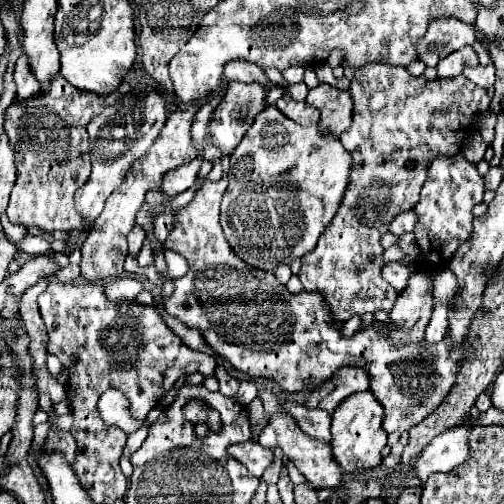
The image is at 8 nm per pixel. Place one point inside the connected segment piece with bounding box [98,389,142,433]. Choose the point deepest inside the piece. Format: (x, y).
(113, 406)

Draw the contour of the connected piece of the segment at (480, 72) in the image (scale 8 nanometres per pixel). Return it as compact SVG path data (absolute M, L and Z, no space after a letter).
M494 65L468 67L468 69L464 69L464 75L466 75L472 83L476 83L476 85L480 85L480 87L484 87L484 89L490 89L490 87L494 85Z

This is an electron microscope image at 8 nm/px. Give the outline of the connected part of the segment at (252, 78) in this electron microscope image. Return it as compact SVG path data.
M230 61L224 67L224 77L228 81L242 81L242 83L260 83L268 87L268 77L258 65L252 65L248 61Z

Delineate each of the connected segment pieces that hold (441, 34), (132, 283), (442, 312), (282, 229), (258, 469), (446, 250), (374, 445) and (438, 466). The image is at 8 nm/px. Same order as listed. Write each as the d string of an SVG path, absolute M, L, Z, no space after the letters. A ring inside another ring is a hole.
M440 17L432 21L424 39L420 39L418 53L428 67L436 67L448 53L476 43L476 25L464 23L456 17Z
M132 275L116 277L106 283L106 293L108 293L108 299L112 301L134 301L142 289L144 289L144 283Z
M436 303L432 311L432 319L426 327L426 341L430 343L440 341L446 329L448 329L448 303Z
M274 105L266 107L256 115L240 145L230 155L230 185L222 197L220 223L232 251L248 265L266 273L272 273L282 263L290 265L296 257L312 251L344 199L350 169L352 155L346 153L338 137L332 133L322 133L316 125L302 127L284 117L284 113L280 113Z
M244 441L244 443L230 445L228 453L236 461L240 461L248 469L248 473L254 475L254 477L262 477L264 469L270 467L272 461L274 461L272 449L266 449L260 443L254 443L254 441Z
M462 153L456 157L436 157L428 169L428 179L420 191L420 201L414 207L418 217L414 235L418 245L422 247L424 255L418 261L398 261L384 265L384 281L388 281L396 291L406 287L410 273L416 269L440 269L446 265L458 247L472 235L474 215L472 209L482 201L484 195L484 181L474 163L470 163Z
M370 391L354 393L338 405L332 415L332 455L344 471L352 473L354 469L372 469L382 463L382 449L386 447L388 435L384 433L382 421L384 407Z
M456 425L440 433L440 437L434 437L428 449L424 449L424 453L412 463L414 475L420 477L420 481L424 483L430 473L452 471L454 467L468 461L470 429L472 429L470 425Z

